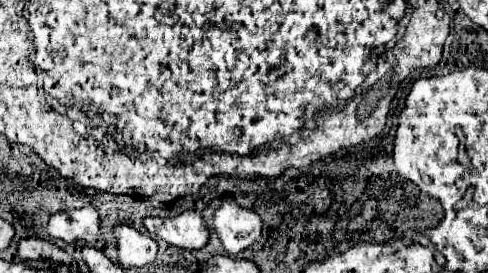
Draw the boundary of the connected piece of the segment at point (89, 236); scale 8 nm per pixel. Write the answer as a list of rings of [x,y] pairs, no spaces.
[[[86,205],[82,209],[54,213],[48,221],[48,233],[62,239],[64,243],[84,241],[94,245],[102,239],[98,209],[94,205]]]

